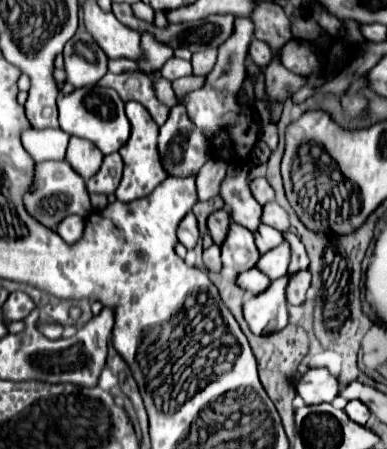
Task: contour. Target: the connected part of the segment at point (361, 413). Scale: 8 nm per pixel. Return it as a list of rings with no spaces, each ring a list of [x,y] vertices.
[[[350,400],[348,404],[346,404],[346,414],[350,416],[350,420],[354,420],[354,422],[358,422],[358,424],[366,424],[368,422],[368,418],[370,418],[370,410],[366,408],[366,404],[362,404],[360,400]]]

